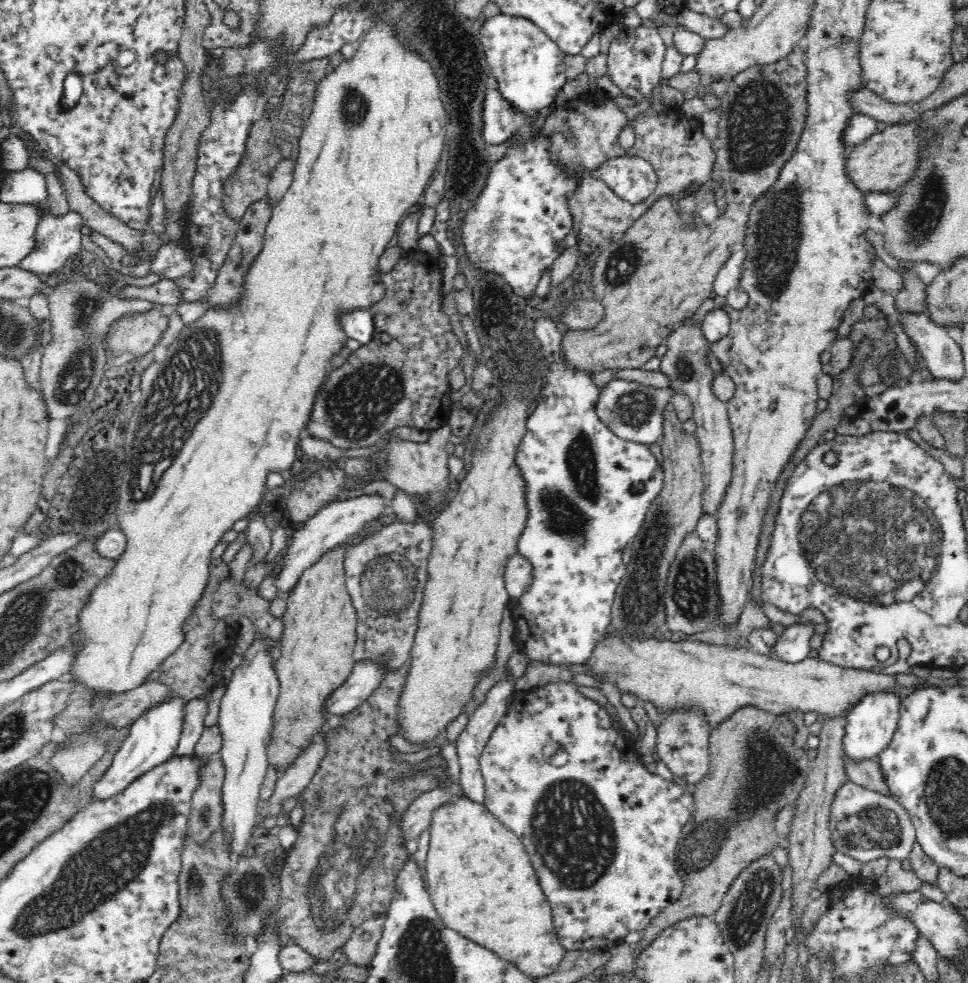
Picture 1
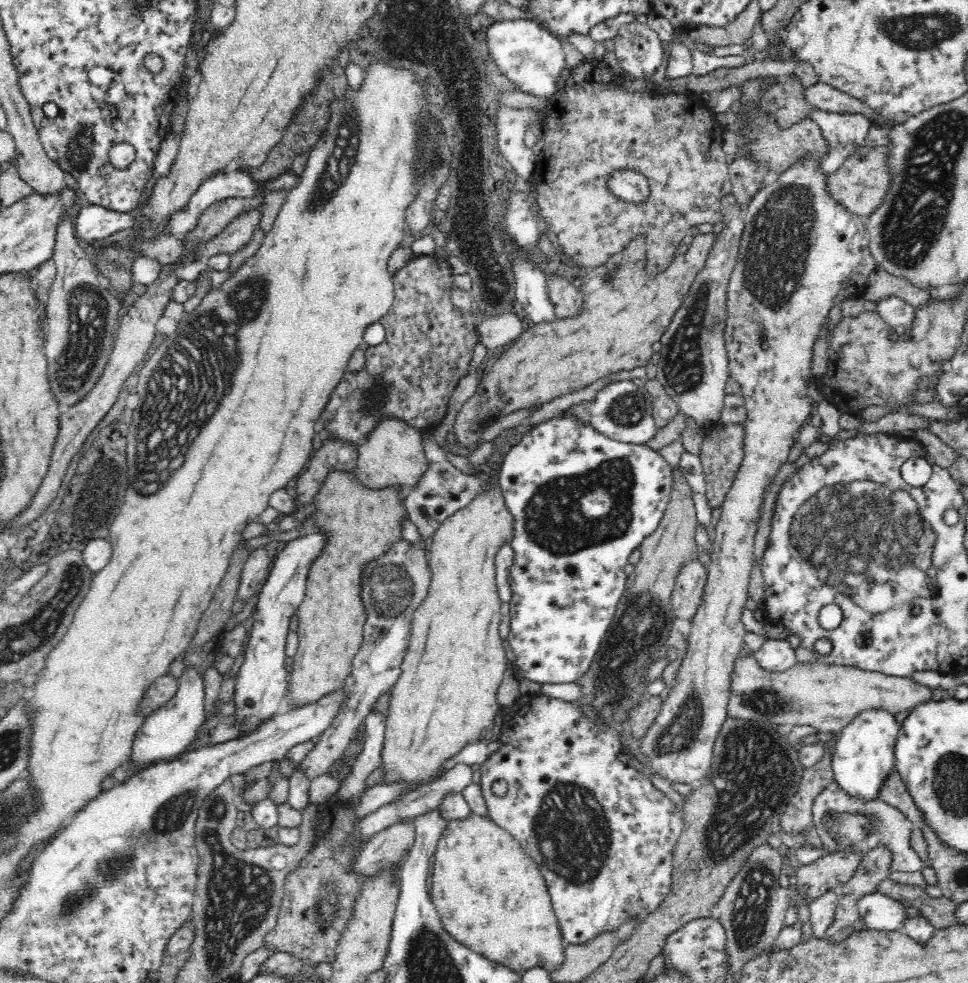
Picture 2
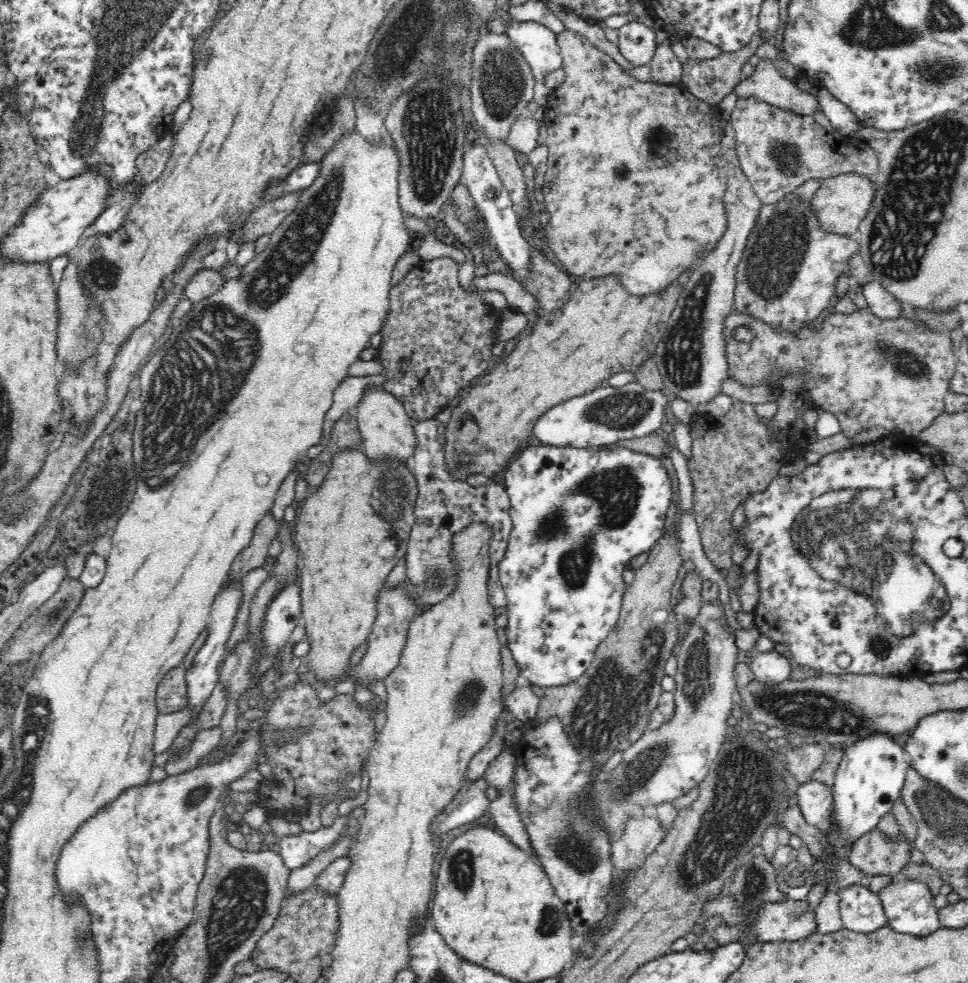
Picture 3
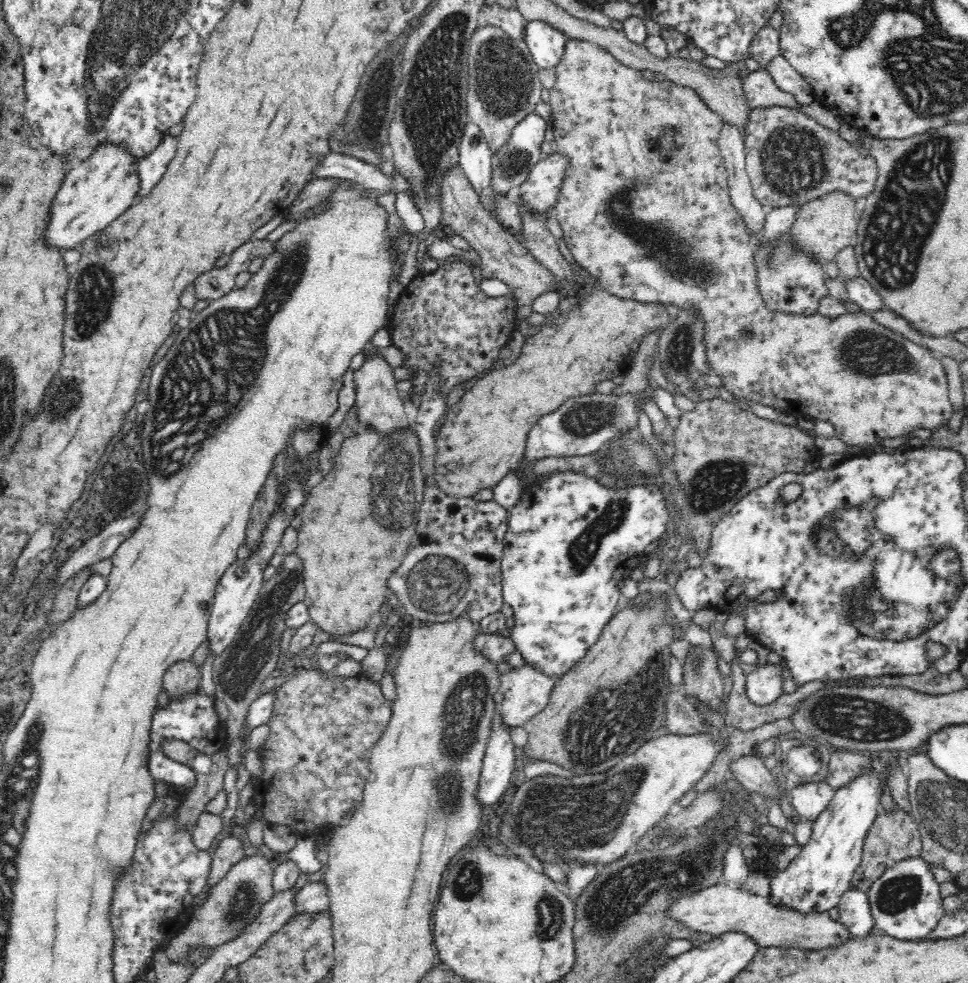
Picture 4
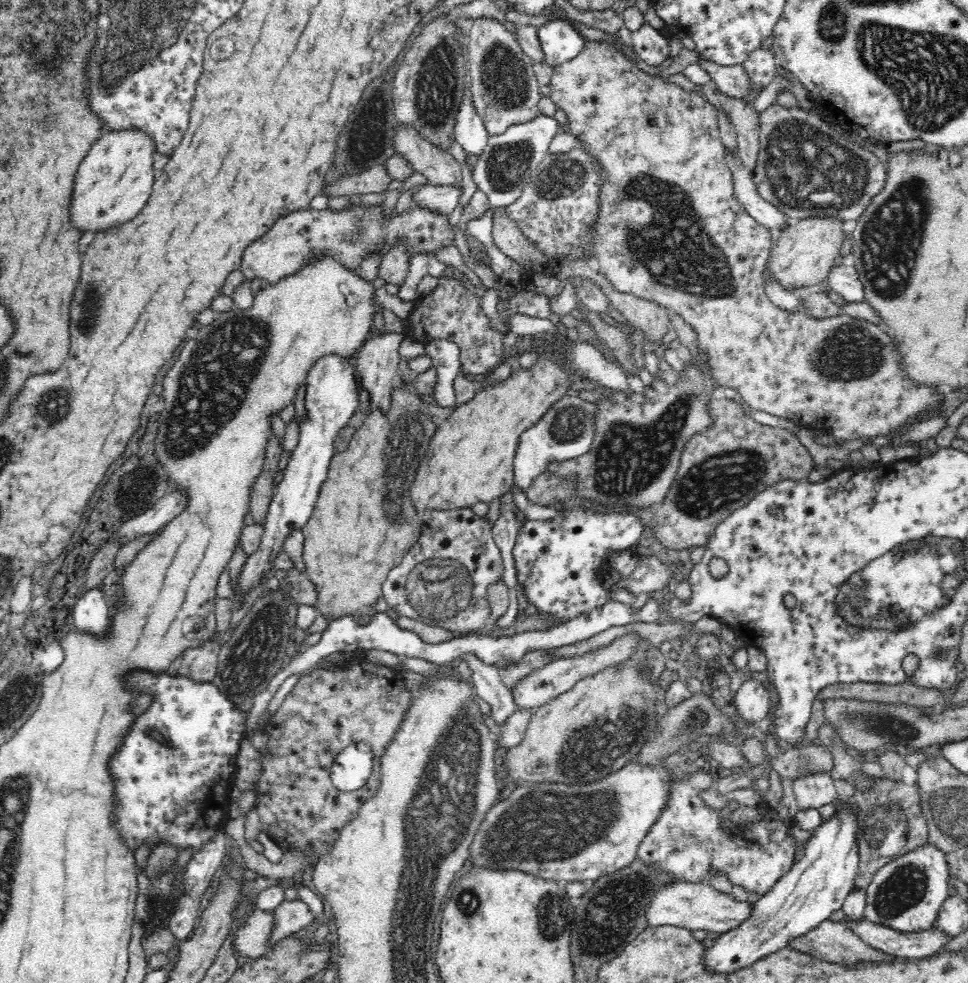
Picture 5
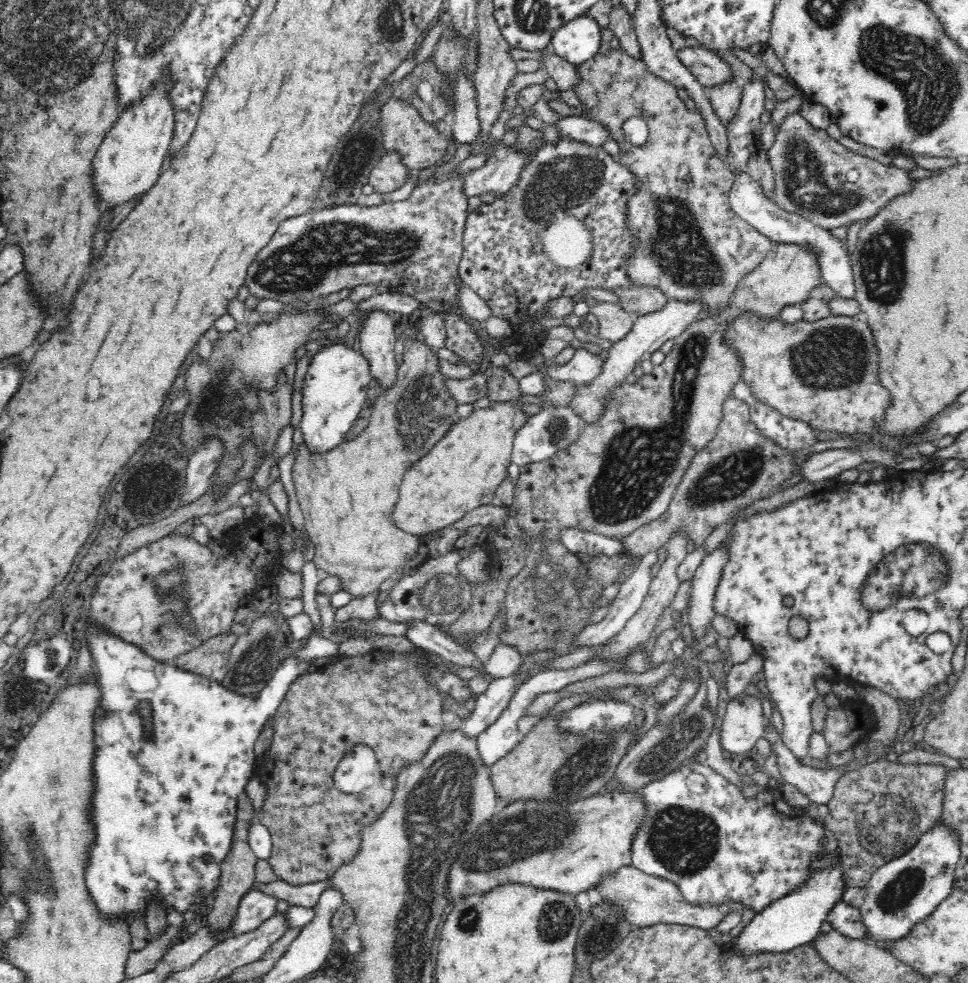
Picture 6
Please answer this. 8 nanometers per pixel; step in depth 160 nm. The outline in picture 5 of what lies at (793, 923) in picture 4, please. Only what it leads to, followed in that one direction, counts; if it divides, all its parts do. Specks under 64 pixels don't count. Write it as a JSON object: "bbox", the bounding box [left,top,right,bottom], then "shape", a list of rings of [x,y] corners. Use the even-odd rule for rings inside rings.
{"bbox":[648,881,894,963],"shape":[[[688,881],[664,886],[648,906],[648,923],[650,926],[676,926],[690,931],[705,930],[722,934],[738,928],[753,916],[754,904],[747,899],[738,901],[734,895],[718,892],[707,882],[692,883]],[[824,919],[805,934],[796,935],[788,948],[837,963],[858,961],[887,961],[894,957],[872,948],[860,935],[852,931],[846,921]]]}

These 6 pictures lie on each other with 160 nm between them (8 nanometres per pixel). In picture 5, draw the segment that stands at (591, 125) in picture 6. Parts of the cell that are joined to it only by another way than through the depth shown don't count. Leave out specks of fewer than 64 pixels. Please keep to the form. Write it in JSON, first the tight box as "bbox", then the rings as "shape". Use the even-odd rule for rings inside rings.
{"bbox":[410,115,563,217],"shape":[[[540,115],[530,122],[509,126],[504,134],[489,136],[486,151],[472,173],[474,183],[488,195],[490,205],[509,207],[520,198],[524,186],[545,160],[550,140],[559,132],[563,131],[554,117]],[[418,184],[410,190],[411,201],[426,211],[448,217],[459,204],[462,193],[451,187]]]}

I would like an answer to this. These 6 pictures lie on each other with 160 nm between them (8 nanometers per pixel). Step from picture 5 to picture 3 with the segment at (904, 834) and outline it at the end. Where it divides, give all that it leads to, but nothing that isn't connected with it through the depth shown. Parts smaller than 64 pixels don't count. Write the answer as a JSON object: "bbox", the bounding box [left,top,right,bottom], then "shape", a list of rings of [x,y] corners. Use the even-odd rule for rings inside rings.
{"bbox":[845,828,914,875],"shape":[[[875,828],[870,832],[858,837],[849,844],[845,858],[850,865],[860,869],[867,875],[894,875],[898,874],[902,868],[909,862],[909,852],[914,848],[913,844],[902,837],[898,842],[885,840],[881,835],[882,831]]]}

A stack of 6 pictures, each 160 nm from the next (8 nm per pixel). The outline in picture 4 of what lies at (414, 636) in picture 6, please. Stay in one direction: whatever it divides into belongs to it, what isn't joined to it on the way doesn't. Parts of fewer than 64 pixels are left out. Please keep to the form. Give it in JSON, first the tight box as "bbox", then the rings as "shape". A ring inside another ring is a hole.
{"bbox":[473,713,516,810],"shape":[[[497,713],[492,722],[492,734],[483,758],[480,778],[473,792],[473,797],[482,810],[499,806],[515,770],[516,748],[509,731],[501,726],[499,720],[500,713]]]}

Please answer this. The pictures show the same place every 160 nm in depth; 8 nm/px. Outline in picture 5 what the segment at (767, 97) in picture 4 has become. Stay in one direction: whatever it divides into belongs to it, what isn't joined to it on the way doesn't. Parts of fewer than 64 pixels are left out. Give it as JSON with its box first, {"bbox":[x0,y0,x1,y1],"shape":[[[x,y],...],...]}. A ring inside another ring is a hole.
{"bbox":[699,59,761,99],"shape":[[[700,59],[699,64],[716,83],[720,91],[736,99],[744,99],[750,94],[759,94],[761,92],[750,75],[746,73],[743,65],[736,64],[732,66],[720,66],[705,59]]]}

